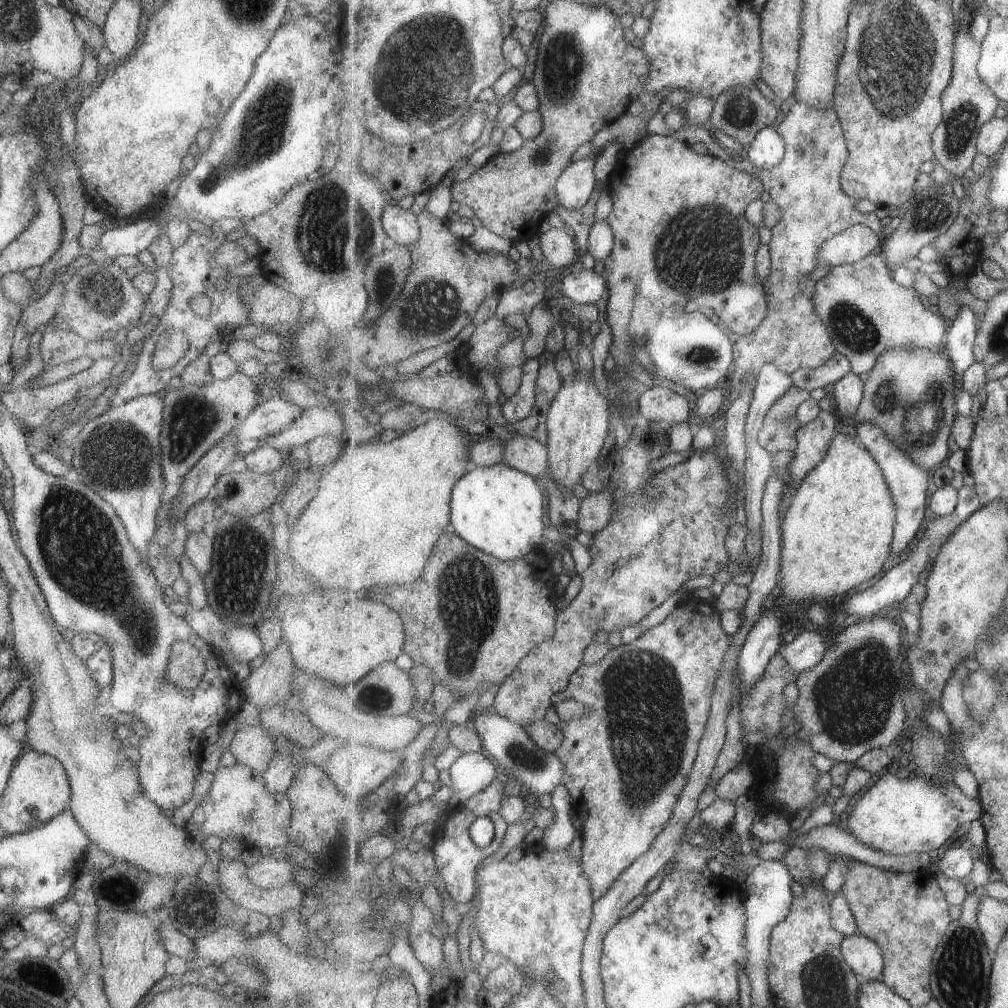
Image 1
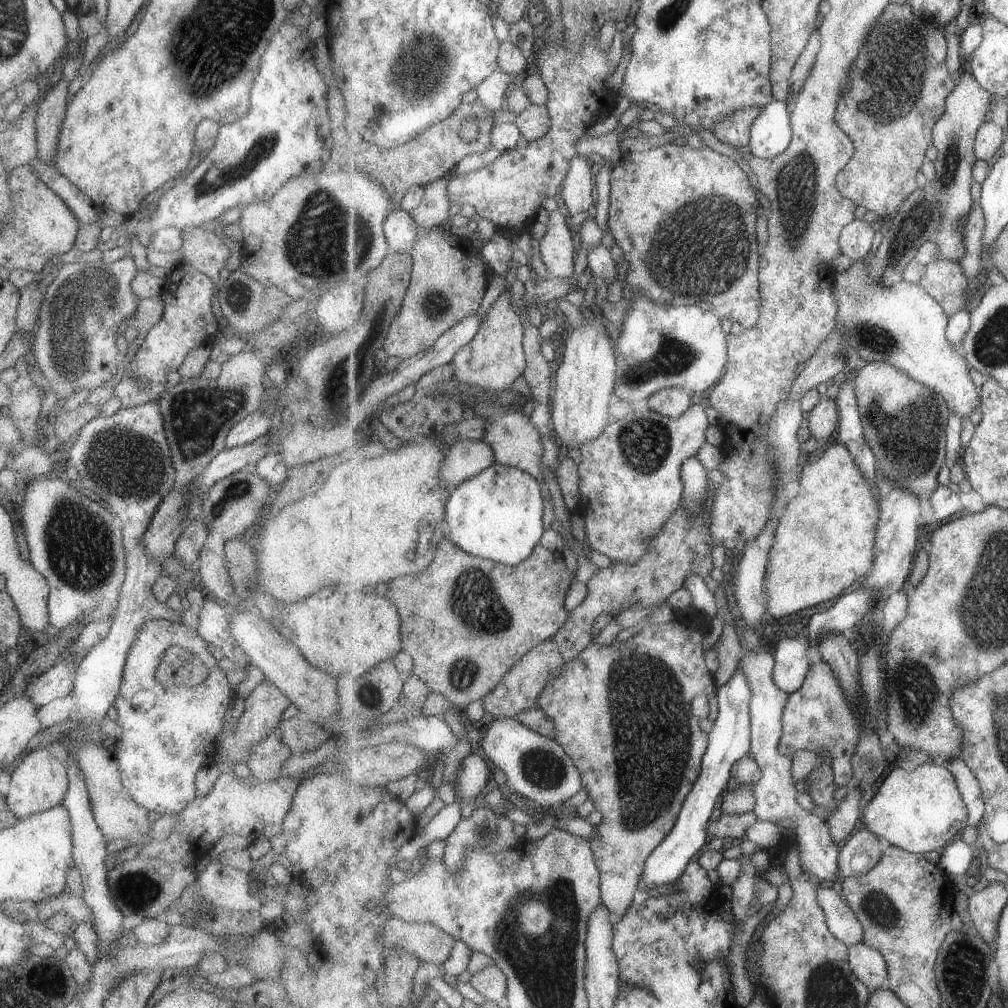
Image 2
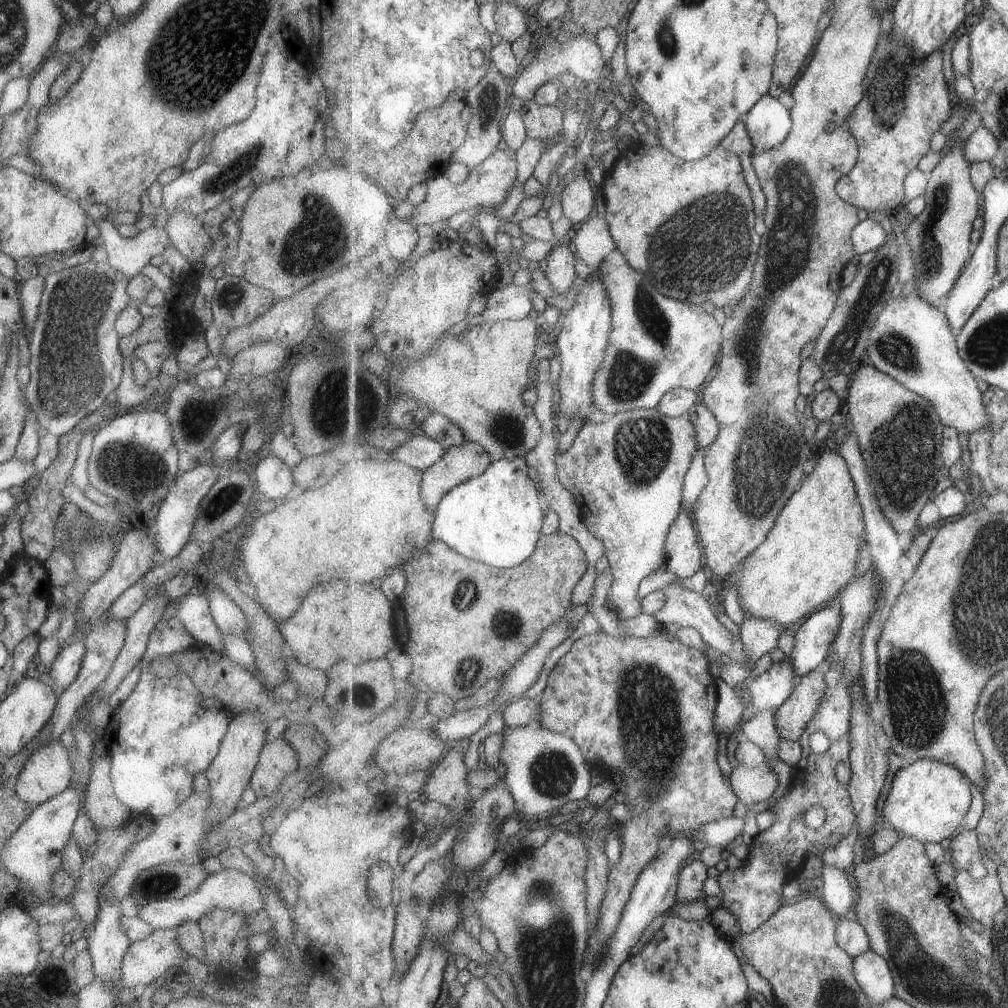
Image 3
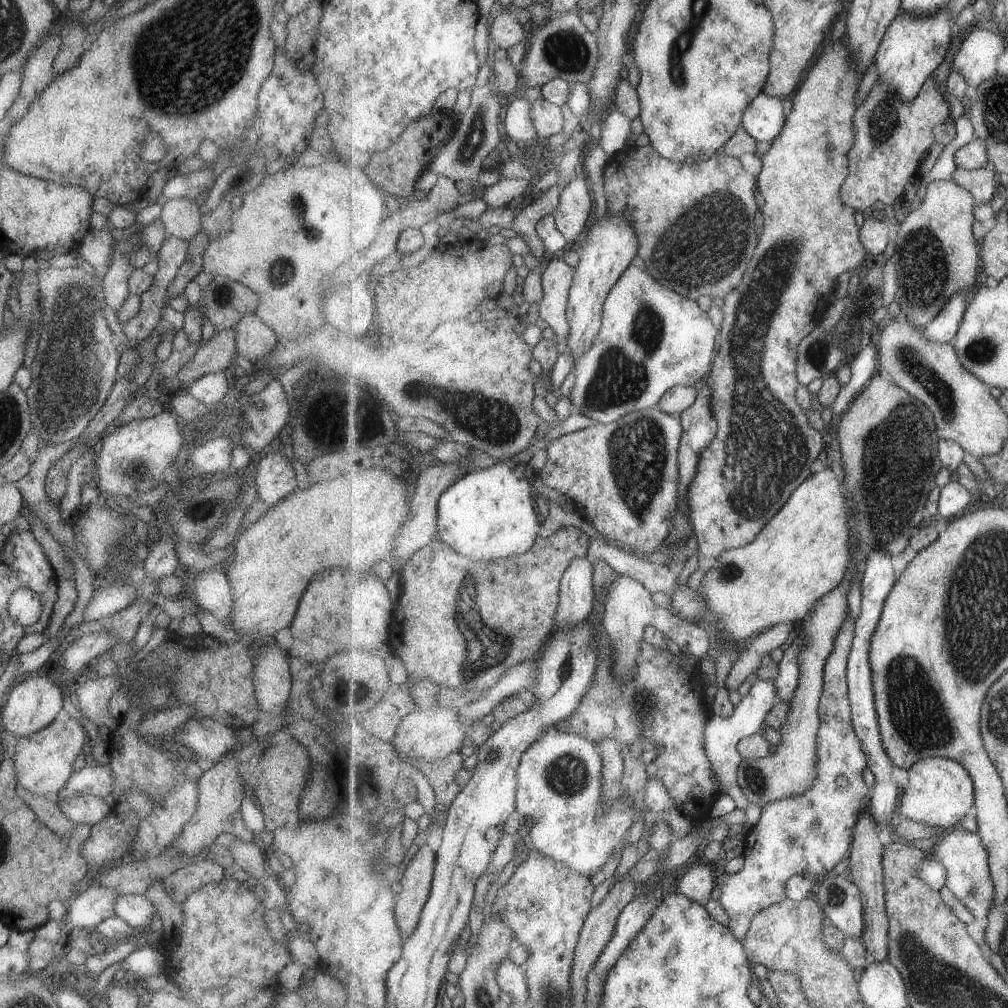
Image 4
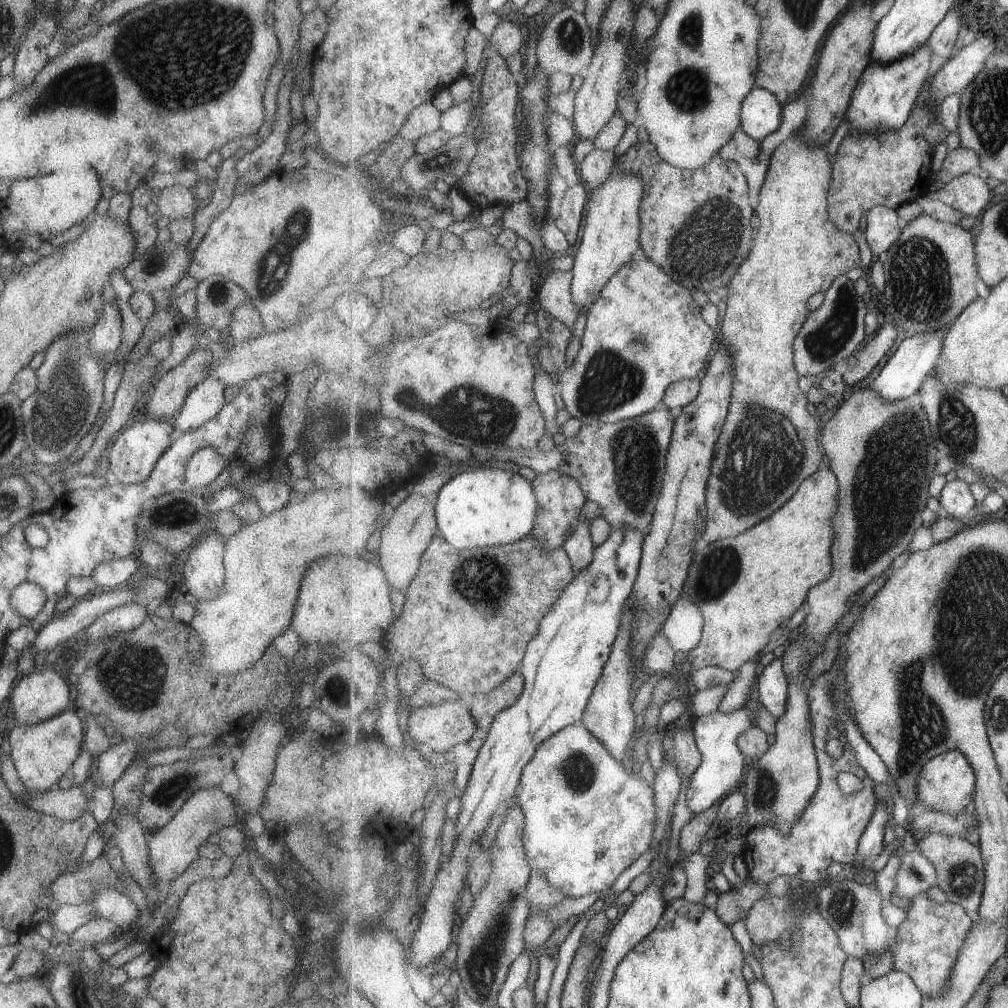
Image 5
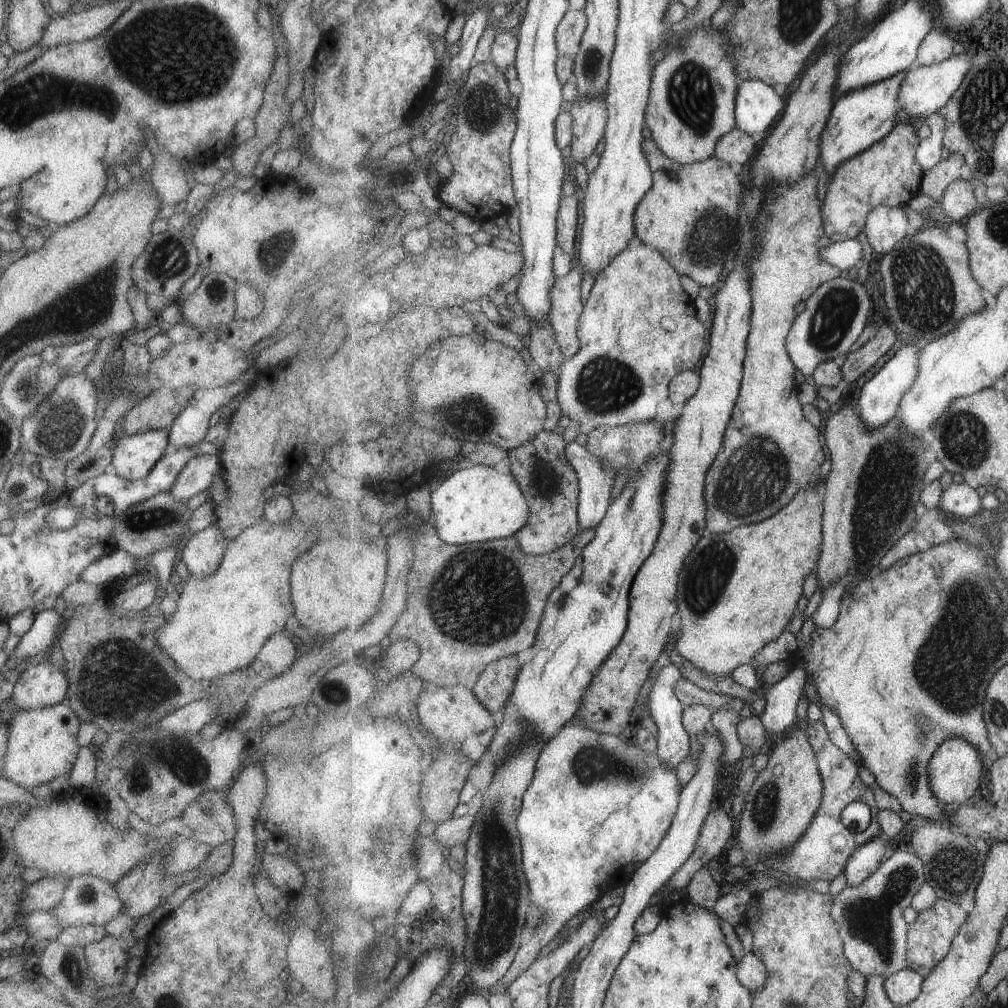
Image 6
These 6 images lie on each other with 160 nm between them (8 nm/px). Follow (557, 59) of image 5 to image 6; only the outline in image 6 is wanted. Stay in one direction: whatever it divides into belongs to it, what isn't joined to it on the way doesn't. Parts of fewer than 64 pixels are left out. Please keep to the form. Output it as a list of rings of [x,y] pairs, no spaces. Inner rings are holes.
[[[585,9],[567,12],[562,23],[559,24],[557,32],[557,45],[560,54],[567,54],[576,59],[588,22],[589,16]]]

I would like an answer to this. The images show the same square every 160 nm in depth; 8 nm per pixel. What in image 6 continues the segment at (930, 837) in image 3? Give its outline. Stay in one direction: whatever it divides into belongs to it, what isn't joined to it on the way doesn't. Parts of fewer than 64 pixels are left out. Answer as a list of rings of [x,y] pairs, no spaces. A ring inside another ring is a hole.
[[[953,737],[943,742],[931,759],[929,776],[932,791],[943,804],[961,805],[979,792],[983,780],[983,762],[979,749],[965,737]]]

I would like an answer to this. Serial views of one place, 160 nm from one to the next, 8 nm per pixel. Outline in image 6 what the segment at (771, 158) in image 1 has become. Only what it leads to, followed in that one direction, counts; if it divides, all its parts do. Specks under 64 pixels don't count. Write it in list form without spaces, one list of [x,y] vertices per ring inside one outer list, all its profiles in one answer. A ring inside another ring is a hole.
[[[760,79],[741,81],[735,108],[737,127],[761,139],[778,123],[785,104],[785,96],[779,96],[767,82]]]

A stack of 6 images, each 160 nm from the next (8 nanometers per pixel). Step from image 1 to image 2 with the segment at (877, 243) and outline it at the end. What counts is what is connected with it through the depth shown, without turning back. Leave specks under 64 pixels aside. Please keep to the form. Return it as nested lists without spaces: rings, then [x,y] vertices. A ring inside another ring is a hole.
[[[862,219],[852,220],[843,227],[840,236],[842,254],[854,261],[869,259],[873,248],[875,228]]]

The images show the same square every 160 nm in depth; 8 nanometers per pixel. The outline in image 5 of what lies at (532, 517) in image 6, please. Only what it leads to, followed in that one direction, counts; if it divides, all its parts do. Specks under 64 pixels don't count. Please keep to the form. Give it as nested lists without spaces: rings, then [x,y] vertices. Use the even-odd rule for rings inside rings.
[[[557,469],[537,475],[532,484],[541,509],[536,520],[535,535],[540,536],[546,549],[556,549],[558,546],[565,544],[566,534],[570,531],[570,526],[581,514],[581,510],[585,506],[585,500],[588,498],[576,478],[564,475]]]

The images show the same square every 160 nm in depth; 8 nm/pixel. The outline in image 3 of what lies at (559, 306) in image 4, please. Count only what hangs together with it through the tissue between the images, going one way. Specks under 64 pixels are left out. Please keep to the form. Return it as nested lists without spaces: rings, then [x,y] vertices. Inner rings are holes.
[[[566,243],[554,248],[546,255],[545,276],[551,282],[555,291],[560,293],[568,292],[574,280],[575,264],[577,256],[571,243]]]

